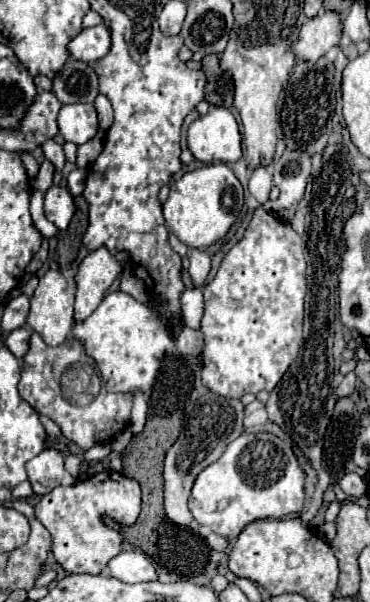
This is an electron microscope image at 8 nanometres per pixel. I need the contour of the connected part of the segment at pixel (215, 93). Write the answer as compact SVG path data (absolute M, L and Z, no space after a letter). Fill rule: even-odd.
M206 55L202 59L202 69L208 77L206 83L206 101L212 105L230 107L232 105L232 77L228 73L222 73L220 61L216 55Z

